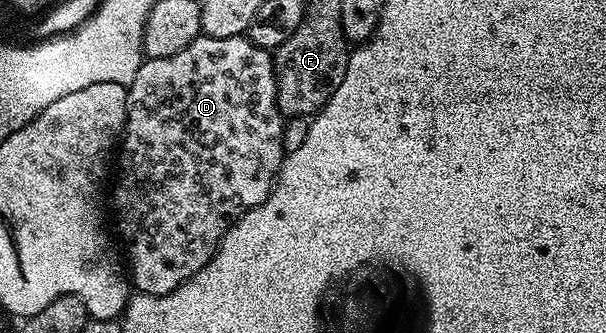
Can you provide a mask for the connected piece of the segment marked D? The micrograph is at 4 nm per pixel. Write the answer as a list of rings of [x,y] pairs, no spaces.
[[[204,34],[197,37],[179,54],[167,58],[146,59],[139,66],[135,78],[128,84],[127,118],[125,130],[119,141],[119,160],[121,156],[121,177],[113,188],[113,212],[117,215],[117,232],[125,243],[125,252],[129,255],[127,272],[131,284],[138,293],[146,296],[162,296],[187,282],[215,253],[225,231],[232,226],[247,210],[259,206],[273,191],[273,181],[281,171],[281,162],[287,155],[285,148],[285,124],[277,105],[277,83],[273,69],[273,57],[268,51],[255,46],[245,36],[235,38],[211,38]]]

